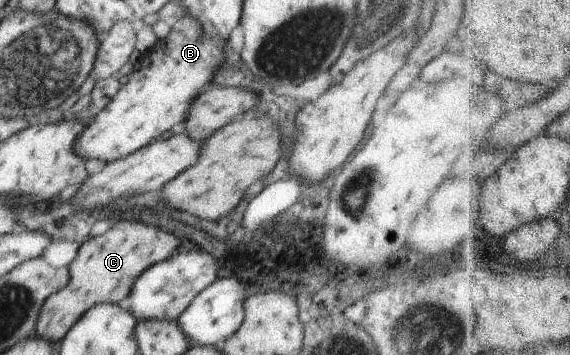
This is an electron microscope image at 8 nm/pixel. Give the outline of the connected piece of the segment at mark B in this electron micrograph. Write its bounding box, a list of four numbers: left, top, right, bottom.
[74,16,226,163]

